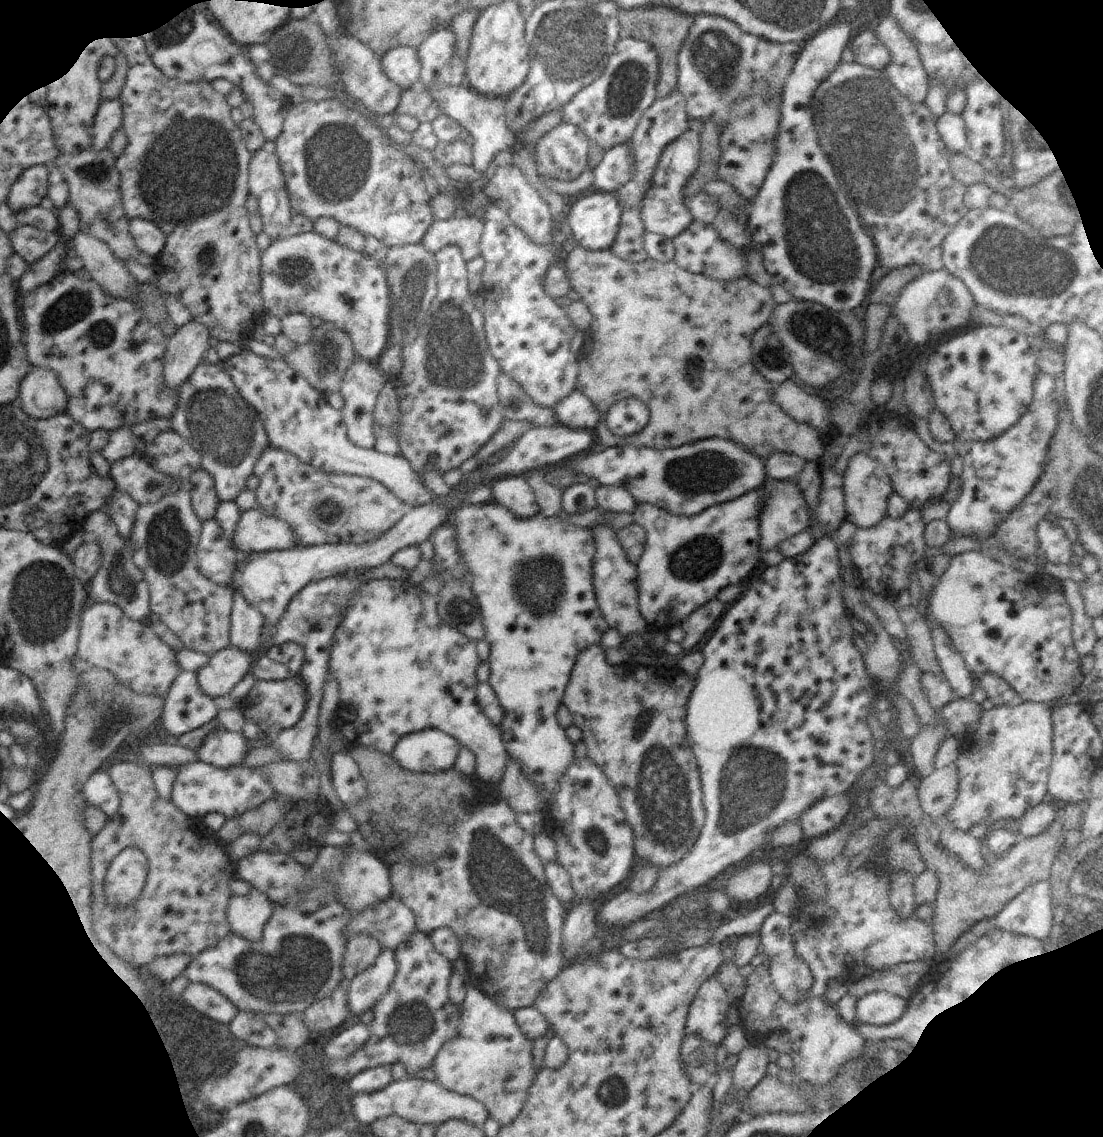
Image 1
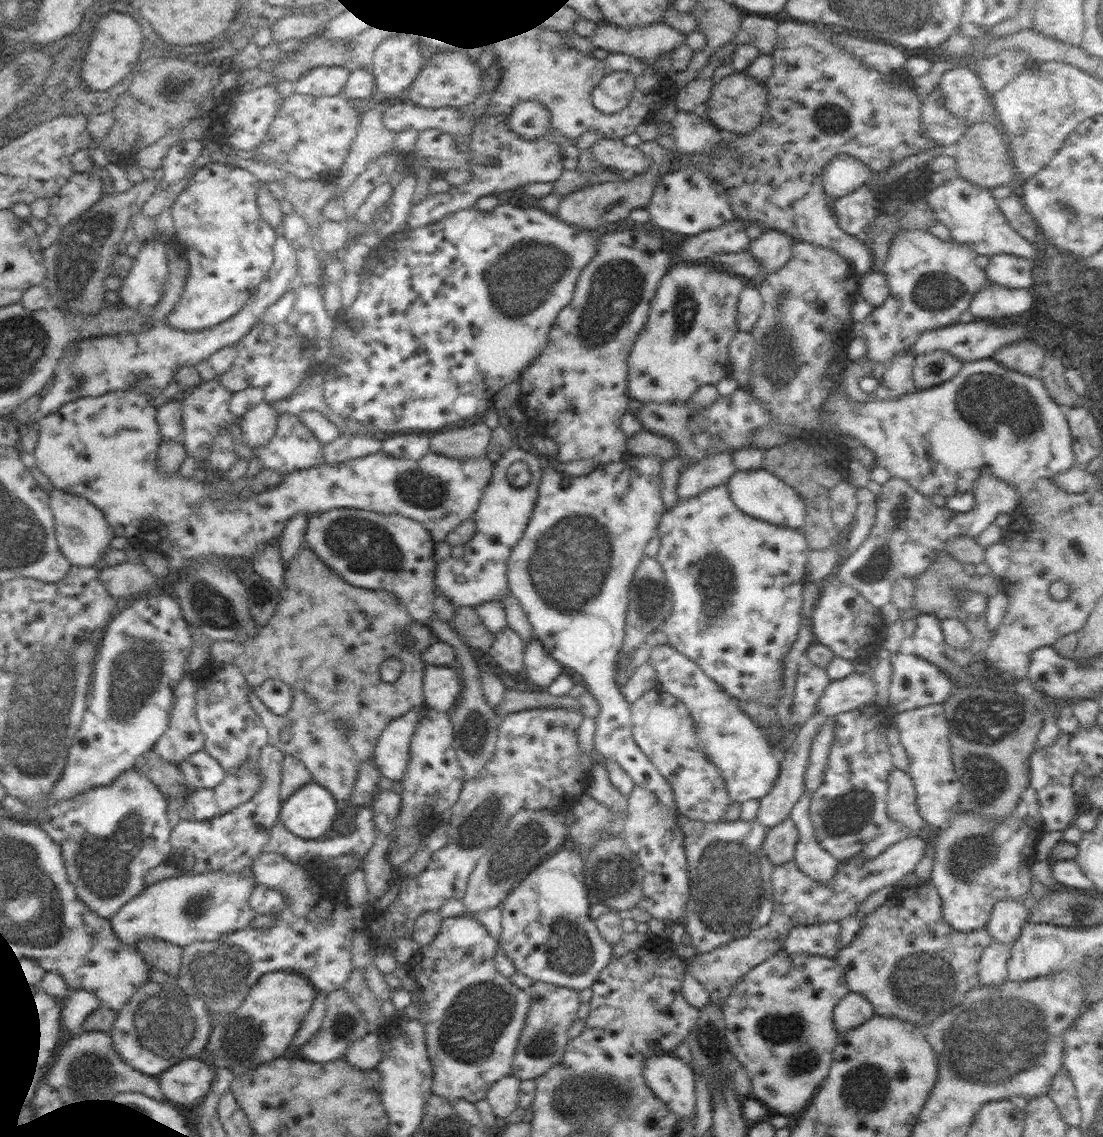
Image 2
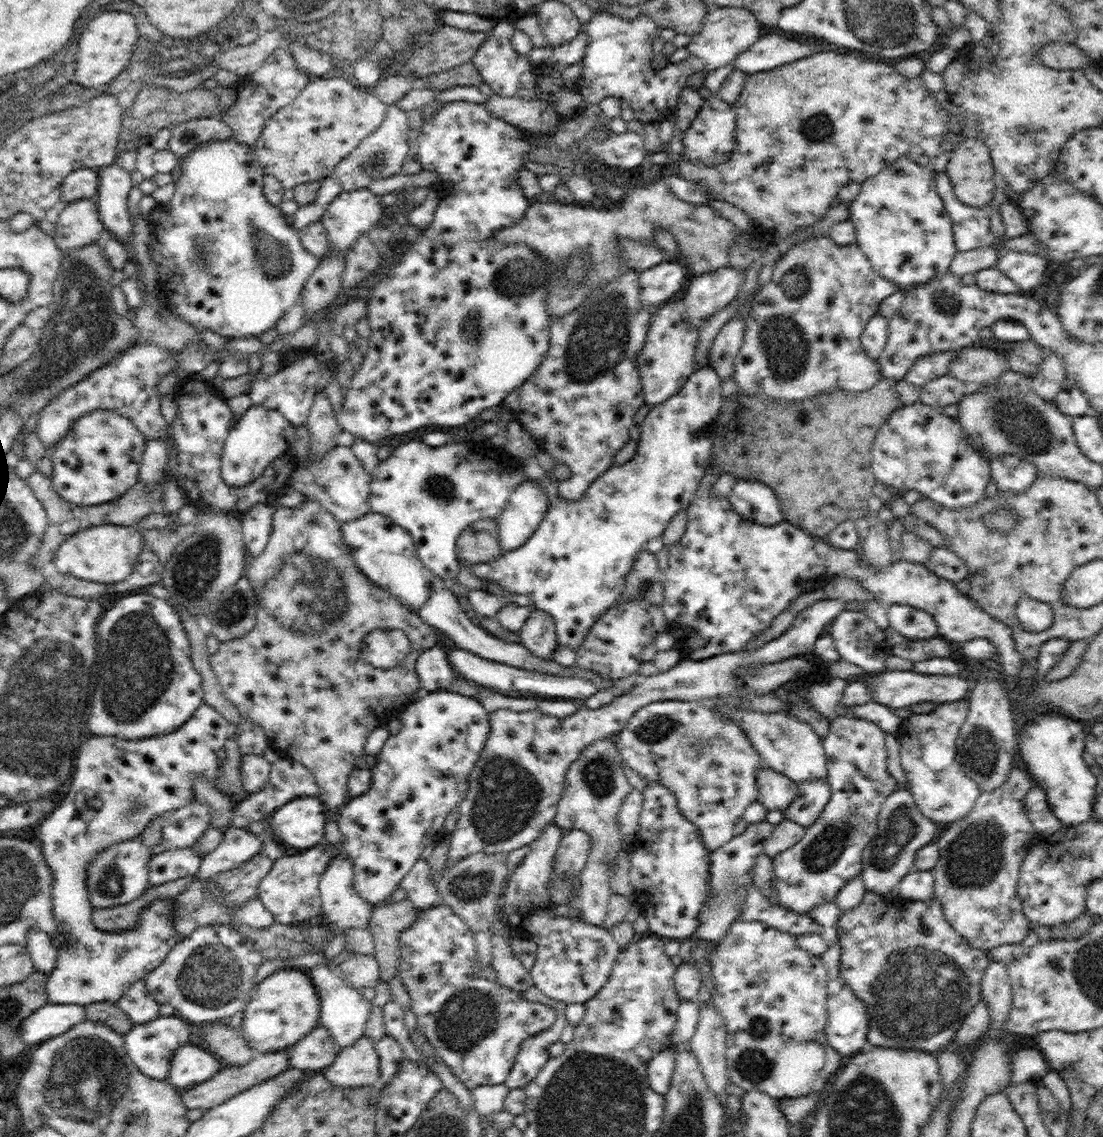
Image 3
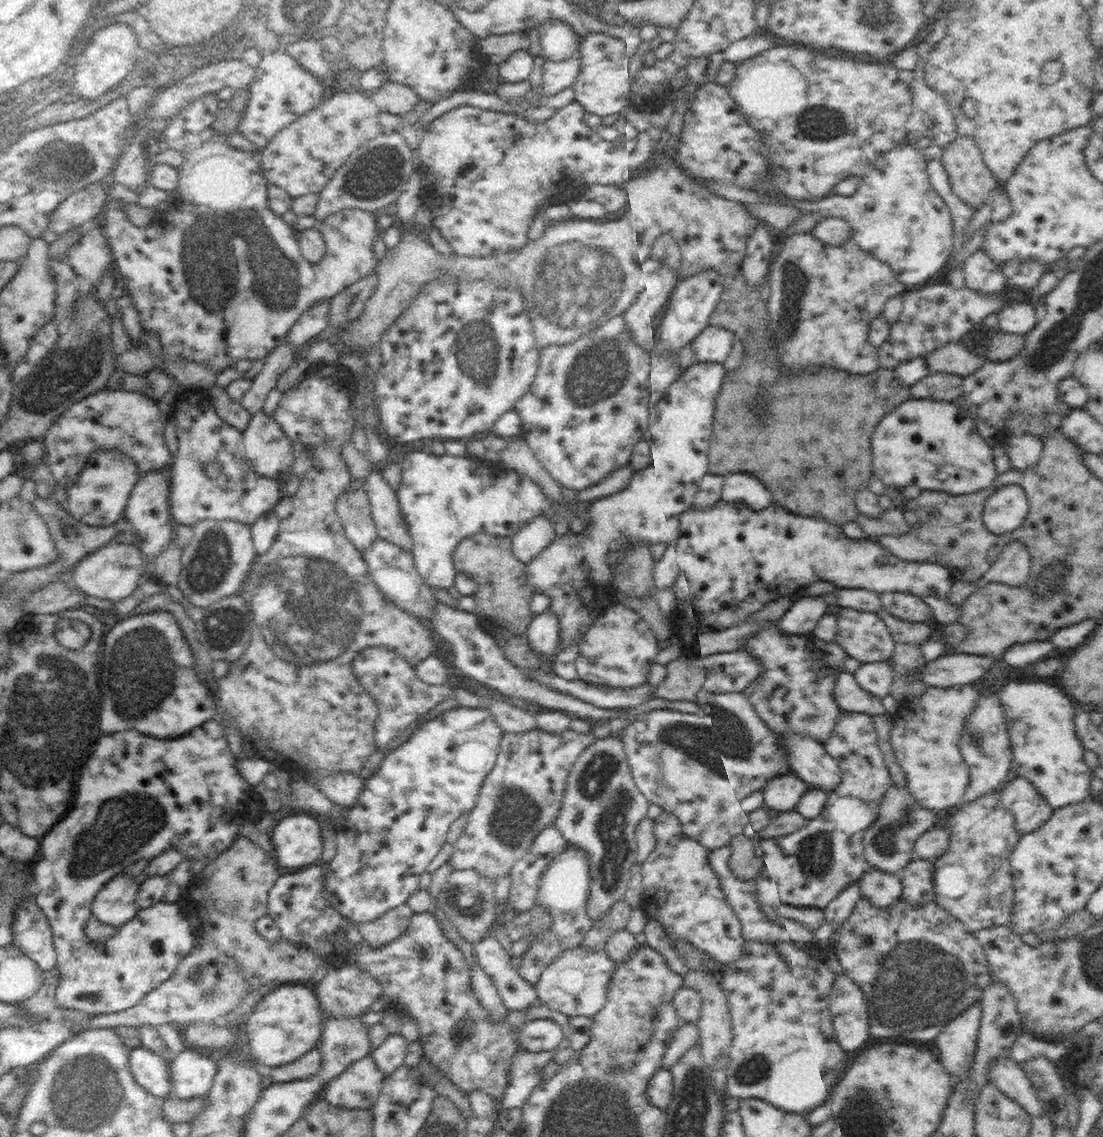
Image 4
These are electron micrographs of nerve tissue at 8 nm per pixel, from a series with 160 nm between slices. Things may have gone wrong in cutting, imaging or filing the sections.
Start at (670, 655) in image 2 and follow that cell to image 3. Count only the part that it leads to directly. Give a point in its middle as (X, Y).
(777, 792)

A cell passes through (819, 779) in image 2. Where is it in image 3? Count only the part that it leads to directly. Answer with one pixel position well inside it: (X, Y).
(812, 797)

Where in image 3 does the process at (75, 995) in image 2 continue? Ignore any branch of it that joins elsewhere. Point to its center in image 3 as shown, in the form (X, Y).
(54, 1019)

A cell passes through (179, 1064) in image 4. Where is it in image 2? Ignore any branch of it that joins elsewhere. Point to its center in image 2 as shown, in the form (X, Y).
(187, 1083)

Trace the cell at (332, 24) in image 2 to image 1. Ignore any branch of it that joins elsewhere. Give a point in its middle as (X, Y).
(1029, 913)

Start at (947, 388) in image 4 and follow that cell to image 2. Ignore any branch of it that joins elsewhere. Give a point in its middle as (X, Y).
(934, 368)

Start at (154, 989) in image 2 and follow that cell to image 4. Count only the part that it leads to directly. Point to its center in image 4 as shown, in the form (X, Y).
(150, 1070)

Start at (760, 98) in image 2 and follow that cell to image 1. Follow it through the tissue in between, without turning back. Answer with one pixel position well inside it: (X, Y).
(697, 1057)

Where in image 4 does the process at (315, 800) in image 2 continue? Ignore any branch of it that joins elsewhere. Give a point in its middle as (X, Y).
(296, 841)

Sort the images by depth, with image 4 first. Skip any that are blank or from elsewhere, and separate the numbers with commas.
4, 3, 1, 2

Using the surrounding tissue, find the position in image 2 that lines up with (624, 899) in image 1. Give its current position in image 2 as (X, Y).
(697, 263)

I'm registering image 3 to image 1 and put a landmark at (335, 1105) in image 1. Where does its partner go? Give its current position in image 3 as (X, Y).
(1051, 277)

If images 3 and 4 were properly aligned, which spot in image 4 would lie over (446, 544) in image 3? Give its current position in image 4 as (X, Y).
(448, 556)

